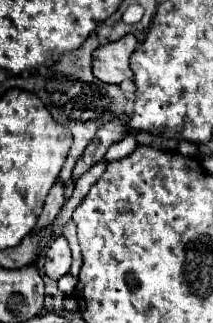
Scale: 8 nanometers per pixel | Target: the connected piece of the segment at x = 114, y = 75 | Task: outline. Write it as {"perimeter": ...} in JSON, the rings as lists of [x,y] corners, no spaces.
{"perimeter":[[[124,35],[118,41],[100,45],[94,51],[94,75],[104,83],[122,83],[132,79],[128,59],[136,49],[136,43],[134,35]]]}

